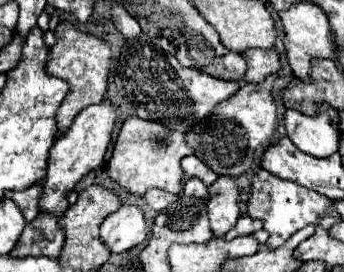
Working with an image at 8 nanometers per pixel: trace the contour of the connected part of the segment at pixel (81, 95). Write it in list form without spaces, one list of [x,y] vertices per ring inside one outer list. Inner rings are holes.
[[[61,22],[55,28],[55,36],[57,42],[55,46],[49,50],[49,62],[47,62],[47,74],[63,78],[69,82],[69,94],[67,98],[61,102],[55,120],[57,120],[57,136],[63,136],[69,126],[73,124],[73,118],[87,106],[91,104],[99,104],[105,96],[107,90],[107,74],[109,74],[109,60],[111,60],[111,50],[107,46],[107,42],[89,36],[85,32],[81,32],[79,28],[75,28],[69,22]]]

